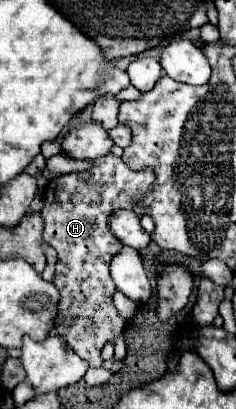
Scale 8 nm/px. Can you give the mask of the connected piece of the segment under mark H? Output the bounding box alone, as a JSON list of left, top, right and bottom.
[43,154,155,366]

